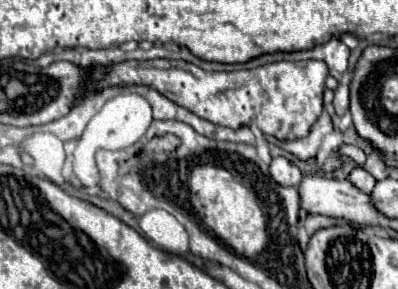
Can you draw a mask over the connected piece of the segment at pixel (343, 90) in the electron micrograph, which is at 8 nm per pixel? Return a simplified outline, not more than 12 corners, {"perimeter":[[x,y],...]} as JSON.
{"perimeter":[[348,86],[334,90],[334,108],[338,116],[348,112]]}

